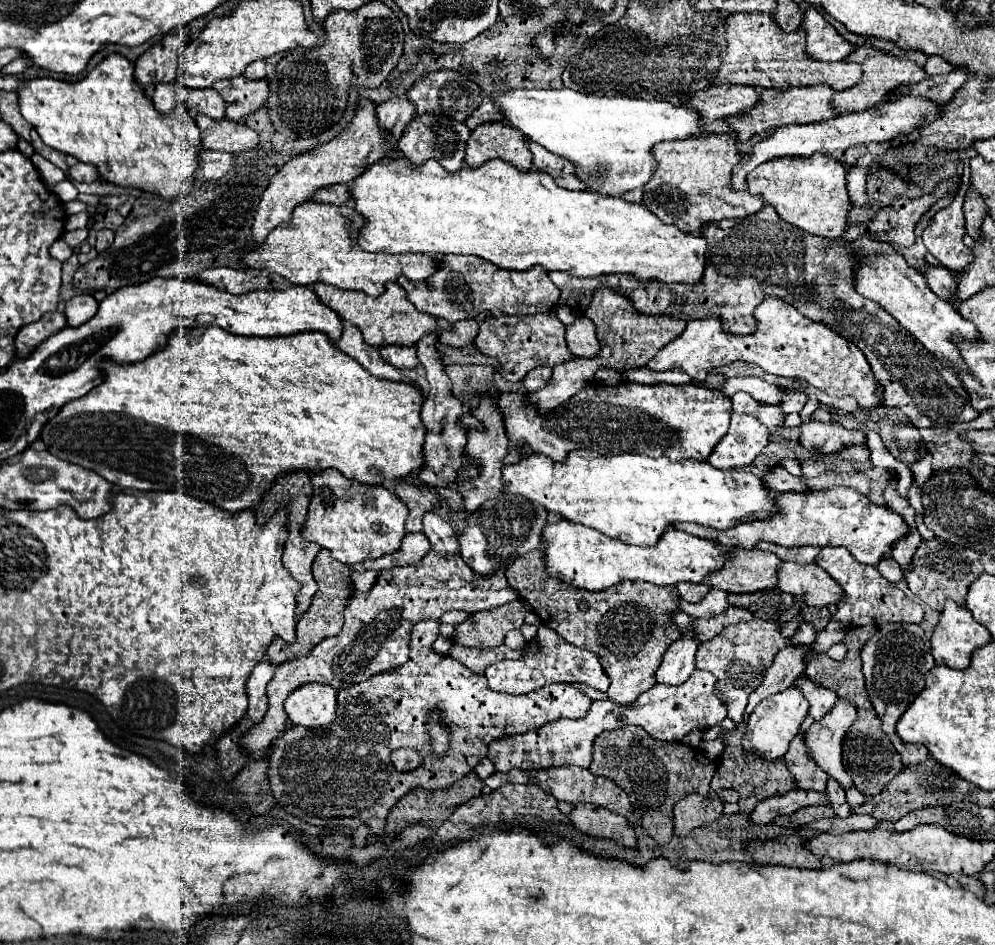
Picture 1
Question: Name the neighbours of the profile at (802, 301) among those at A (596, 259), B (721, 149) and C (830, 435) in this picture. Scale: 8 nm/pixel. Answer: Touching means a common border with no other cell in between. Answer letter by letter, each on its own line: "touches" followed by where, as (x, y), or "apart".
A: touches (637, 276)
B: touches (751, 214)
C: apart

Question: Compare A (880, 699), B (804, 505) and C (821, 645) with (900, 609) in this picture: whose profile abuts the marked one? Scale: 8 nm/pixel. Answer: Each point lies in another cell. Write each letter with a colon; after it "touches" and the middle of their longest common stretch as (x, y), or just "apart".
A: touches (898, 622)
B: touches (849, 553)
C: touches (840, 622)

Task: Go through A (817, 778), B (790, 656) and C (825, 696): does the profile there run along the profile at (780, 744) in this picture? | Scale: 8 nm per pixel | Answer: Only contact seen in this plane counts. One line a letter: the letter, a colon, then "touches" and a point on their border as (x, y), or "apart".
A: touches (789, 743)
B: touches (769, 696)
C: touches (804, 697)

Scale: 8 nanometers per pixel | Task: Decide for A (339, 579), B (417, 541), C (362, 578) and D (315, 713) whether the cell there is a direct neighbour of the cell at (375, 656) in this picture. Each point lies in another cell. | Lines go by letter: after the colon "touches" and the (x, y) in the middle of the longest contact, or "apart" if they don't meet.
A: touches (326, 637)
B: touches (413, 563)
C: touches (371, 588)
D: touches (302, 686)

